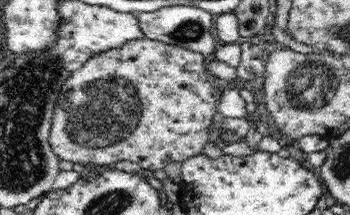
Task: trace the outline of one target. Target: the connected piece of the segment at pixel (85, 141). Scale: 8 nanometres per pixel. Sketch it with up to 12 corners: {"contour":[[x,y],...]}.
{"contour":[[147,38],[62,88],[61,160],[148,173],[201,154],[218,91]]}

